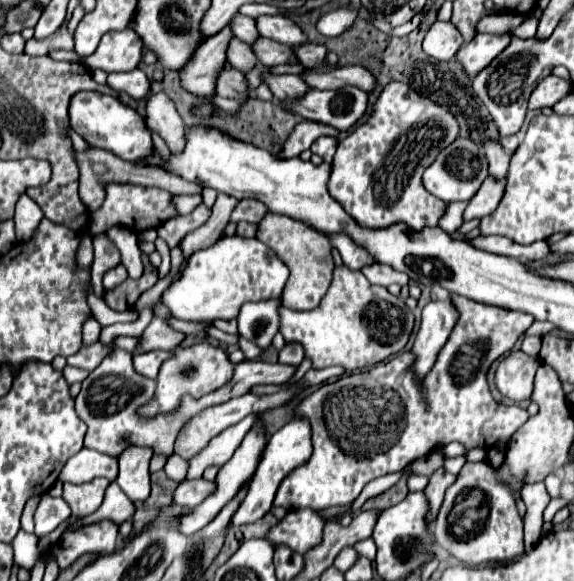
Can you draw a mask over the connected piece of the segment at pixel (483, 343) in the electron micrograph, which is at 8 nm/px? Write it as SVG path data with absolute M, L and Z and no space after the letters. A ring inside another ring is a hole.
M453 296L453 302L455 302L455 308L457 308L459 314L461 314L461 316L459 316L459 322L457 322L455 330L451 332L447 344L445 344L445 346L441 348L441 352L437 354L437 360L435 360L433 368L425 374L425 378L415 378L415 372L413 372L415 354L413 354L413 352L401 352L401 354L397 354L395 358L391 358L391 360L383 362L381 366L375 366L375 368L371 368L371 370L367 370L367 372L349 374L349 376L343 376L343 378L339 378L339 380L335 380L335 382L329 382L329 384L321 386L321 388L319 388L319 394L311 394L311 396L307 396L307 398L299 404L297 416L307 416L307 418L311 418L311 424L313 424L313 456L309 458L307 464L299 466L299 470L293 470L293 472L281 482L281 486L279 486L279 490L277 490L277 498L275 498L275 504L277 504L277 506L281 506L281 508L285 508L285 510L289 510L289 508L327 510L327 508L331 508L331 506L345 506L345 504L351 504L351 502L361 494L361 490L363 490L363 486L365 486L367 482L371 482L371 480L377 478L377 476L385 476L385 474L403 470L409 462L413 462L413 460L417 460L417 458L421 458L421 456L427 456L427 454L431 454L433 450L437 450L437 446L445 446L445 444L457 440L457 442L463 442L463 444L467 446L467 450L471 450L471 448L475 448L475 446L479 446L479 448L491 448L497 440L507 442L507 440L527 422L527 418L529 418L527 410L523 410L523 408L519 408L519 406L503 406L503 404L497 404L497 402L493 400L491 390L489 390L489 384L487 384L487 370L489 370L489 366L491 366L499 356L507 354L507 352L515 346L517 338L527 332L527 328L535 322L535 318L533 318L531 314L523 314L523 312L515 312L515 310L507 310L507 308L499 308L499 306L489 306L489 304L473 302L473 300L463 298L463 296Z

